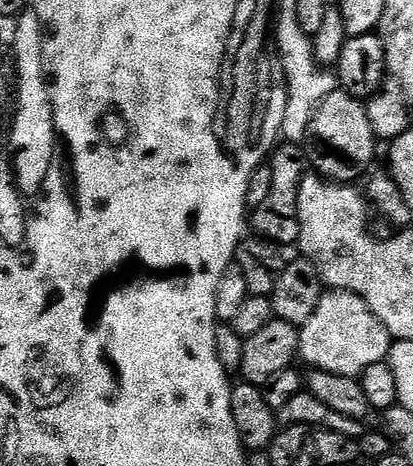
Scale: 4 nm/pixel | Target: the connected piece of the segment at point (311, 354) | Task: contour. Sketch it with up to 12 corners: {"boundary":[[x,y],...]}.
{"boundary":[[353,292],[299,325],[309,369],[357,378],[394,343]]}

